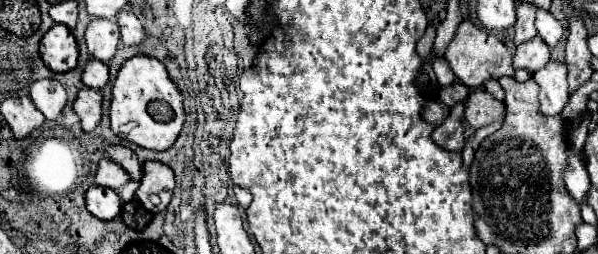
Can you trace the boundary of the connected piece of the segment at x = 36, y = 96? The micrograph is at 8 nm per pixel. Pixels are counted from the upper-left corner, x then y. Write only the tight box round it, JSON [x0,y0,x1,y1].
[29,79,67,119]

